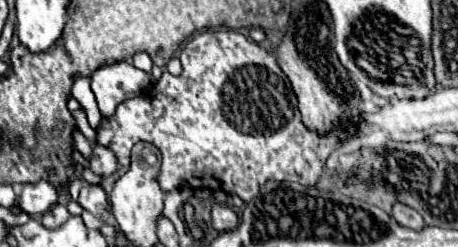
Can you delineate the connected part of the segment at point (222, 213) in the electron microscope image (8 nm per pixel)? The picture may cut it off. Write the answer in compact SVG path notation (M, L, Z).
M213 204L213 210L211 210L211 220L213 220L213 228L215 230L235 230L237 224L239 224L239 216L227 208L227 206L219 206L219 204Z

